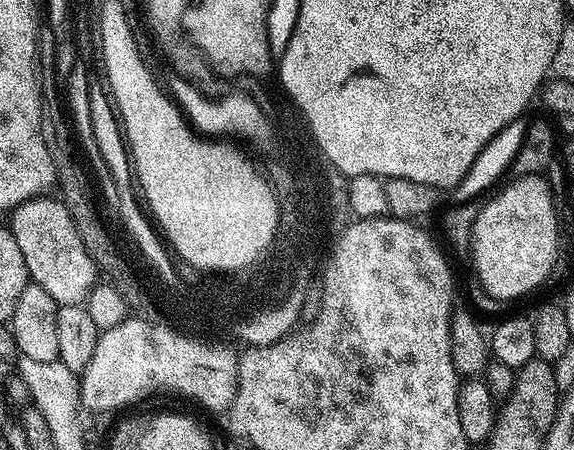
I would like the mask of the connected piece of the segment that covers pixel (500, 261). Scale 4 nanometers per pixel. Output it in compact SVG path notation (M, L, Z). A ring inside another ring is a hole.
M542 175L514 177L474 214L468 253L474 256L474 273L483 291L498 301L514 301L532 292L537 285L545 283L558 261L558 213L554 210L554 193L546 179Z

